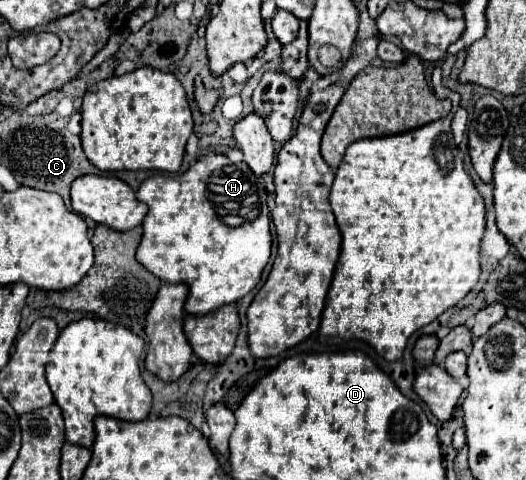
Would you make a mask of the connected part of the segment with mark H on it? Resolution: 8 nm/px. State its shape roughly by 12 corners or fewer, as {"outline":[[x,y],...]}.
{"outline":[[200,157],[148,177],[136,259],[206,315],[260,283],[262,179]]}

